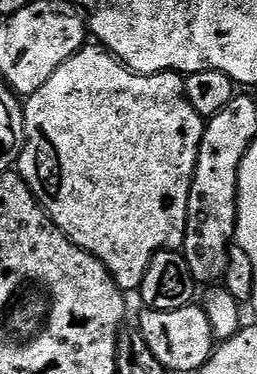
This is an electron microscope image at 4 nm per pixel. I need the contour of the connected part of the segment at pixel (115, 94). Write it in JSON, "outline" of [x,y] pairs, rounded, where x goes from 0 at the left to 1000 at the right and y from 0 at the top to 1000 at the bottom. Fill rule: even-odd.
{"outline":[[[339,118],[268,160],[253,160],[253,171],[237,171],[237,182],[222,182],[222,193],[206,193],[206,203],[191,203],[175,225],[160,225],[140,251],[101,265],[89,286],[89,404],[74,412],[66,463],[105,484],[105,500],[128,513],[136,532],[253,634],[393,695],[393,706],[409,706],[409,717],[447,741],[467,775],[525,781],[564,749],[564,727],[595,684],[630,668],[693,671],[720,642],[735,513],[767,449],[767,406],[782,396],[794,334],[794,316],[751,289],[751,278],[735,278],[716,201],[689,198],[677,187],[623,198],[521,198],[397,120]]]}

